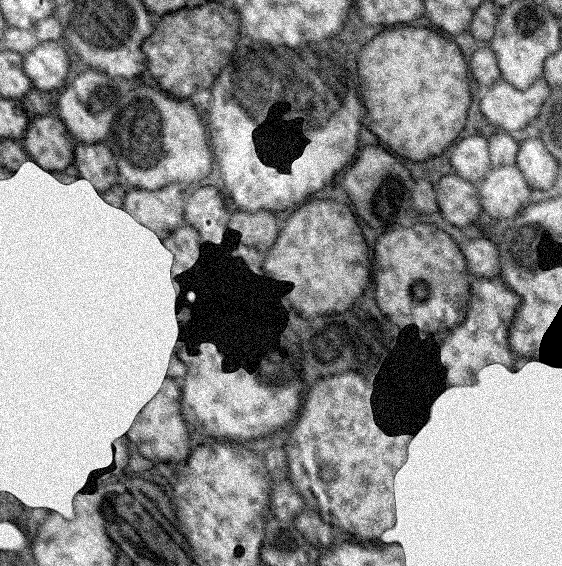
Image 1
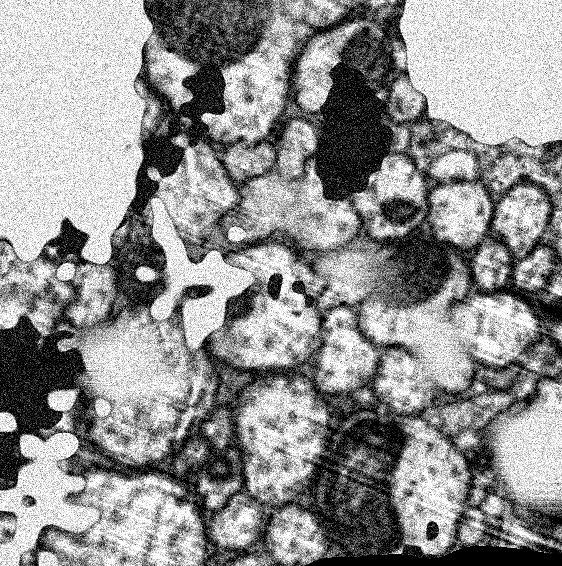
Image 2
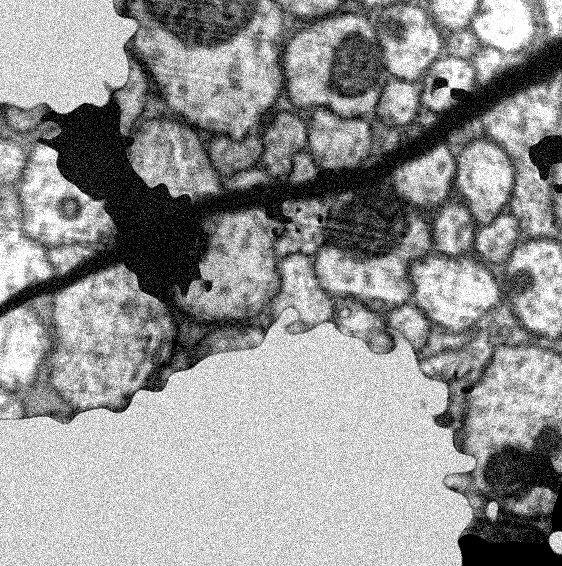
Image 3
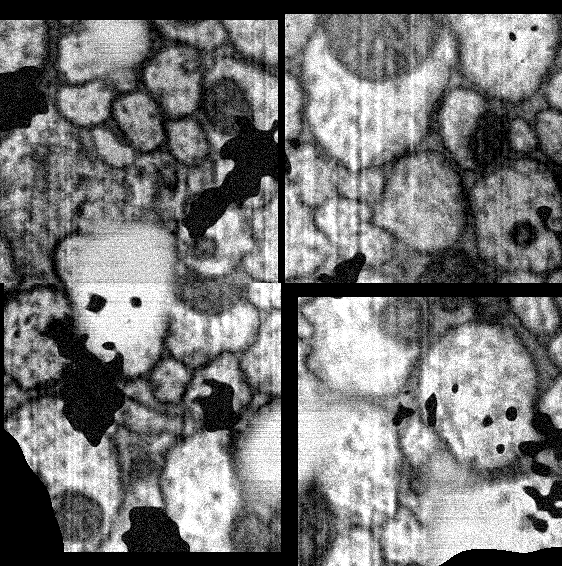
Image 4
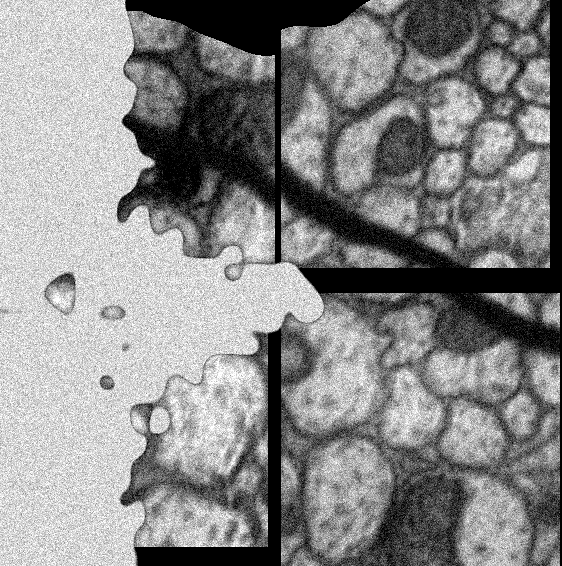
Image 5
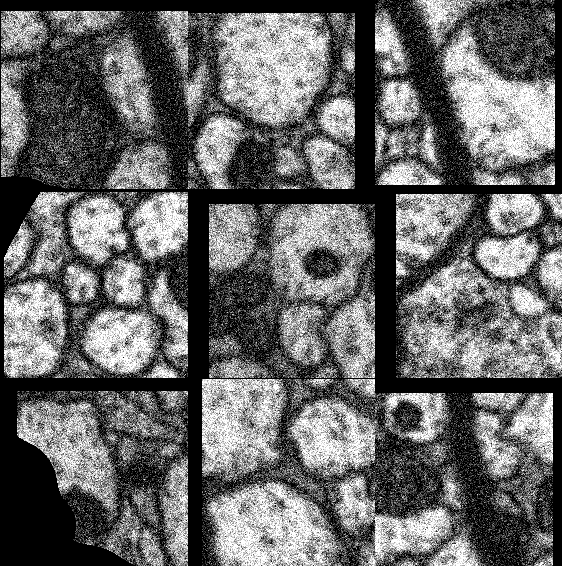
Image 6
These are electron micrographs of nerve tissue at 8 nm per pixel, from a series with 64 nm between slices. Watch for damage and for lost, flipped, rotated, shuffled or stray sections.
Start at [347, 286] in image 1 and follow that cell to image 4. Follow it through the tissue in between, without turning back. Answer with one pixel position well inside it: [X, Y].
[424, 207]

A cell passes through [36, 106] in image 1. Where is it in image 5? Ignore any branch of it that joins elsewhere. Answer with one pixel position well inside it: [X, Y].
[503, 108]

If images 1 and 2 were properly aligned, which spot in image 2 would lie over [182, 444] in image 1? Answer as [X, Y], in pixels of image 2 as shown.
[322, 375]

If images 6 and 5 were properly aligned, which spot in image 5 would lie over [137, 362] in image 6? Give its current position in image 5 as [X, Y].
[545, 390]

